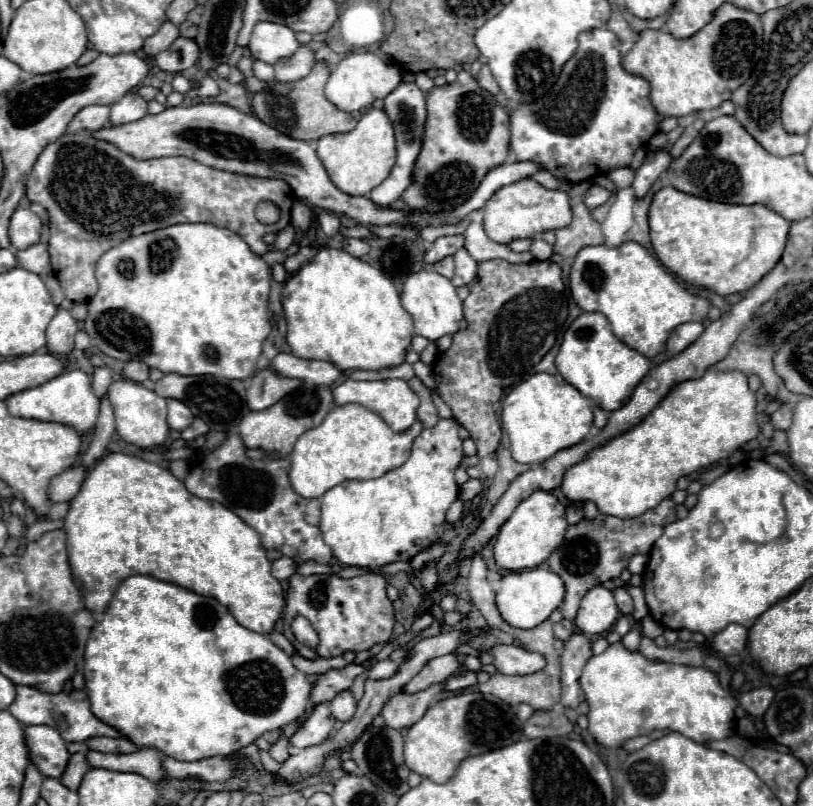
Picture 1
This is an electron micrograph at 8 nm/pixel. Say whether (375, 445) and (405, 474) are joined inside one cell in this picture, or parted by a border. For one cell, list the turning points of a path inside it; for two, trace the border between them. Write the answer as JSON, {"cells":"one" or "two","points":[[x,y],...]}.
{"cells":"two","points":[[320,499],[328,489],[332,489],[332,487],[339,485],[342,481],[375,479],[406,463],[410,458],[414,439],[425,428]]}

